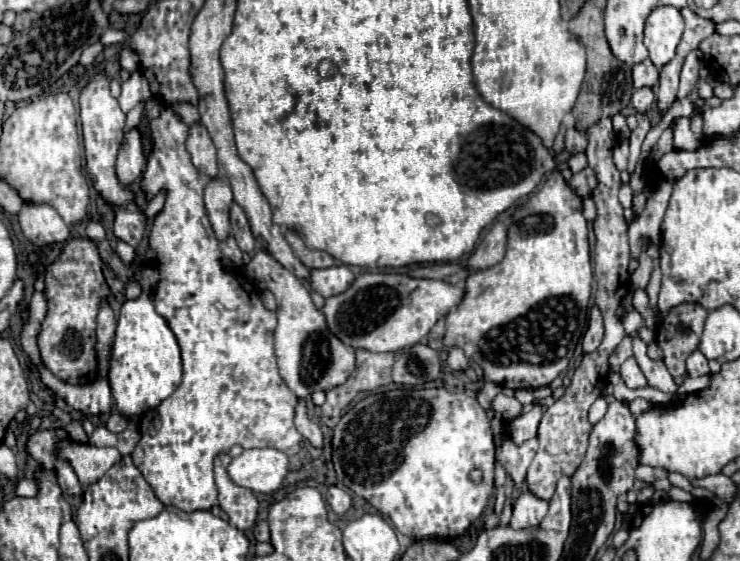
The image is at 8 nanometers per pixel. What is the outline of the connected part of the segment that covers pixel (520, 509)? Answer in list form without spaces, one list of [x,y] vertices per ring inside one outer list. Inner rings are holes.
[[[524,492],[512,508],[512,522],[510,526],[514,530],[522,528],[536,528],[548,512],[548,502],[536,498],[532,492]]]

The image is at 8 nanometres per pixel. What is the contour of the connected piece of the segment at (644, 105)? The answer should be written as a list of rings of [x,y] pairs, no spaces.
[[[638,88],[632,94],[632,106],[638,114],[648,114],[656,106],[656,96],[650,88]]]

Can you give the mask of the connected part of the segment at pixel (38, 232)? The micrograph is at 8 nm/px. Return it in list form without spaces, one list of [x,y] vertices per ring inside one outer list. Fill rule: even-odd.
[[[24,204],[18,220],[24,236],[36,246],[50,246],[70,238],[70,228],[48,204]]]

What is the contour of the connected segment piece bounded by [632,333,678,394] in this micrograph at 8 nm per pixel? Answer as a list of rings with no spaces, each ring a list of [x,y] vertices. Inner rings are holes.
[[[634,333],[632,336],[634,338],[634,358],[636,358],[640,370],[644,372],[644,376],[646,376],[646,380],[648,380],[648,386],[658,388],[658,390],[662,390],[662,392],[672,392],[672,394],[674,394],[676,388],[678,388],[678,384],[674,382],[674,378],[672,378],[670,372],[666,370],[664,362],[654,362],[654,360],[650,360],[648,354],[646,354],[646,344],[644,344],[639,337],[634,337],[638,336],[637,334]]]

